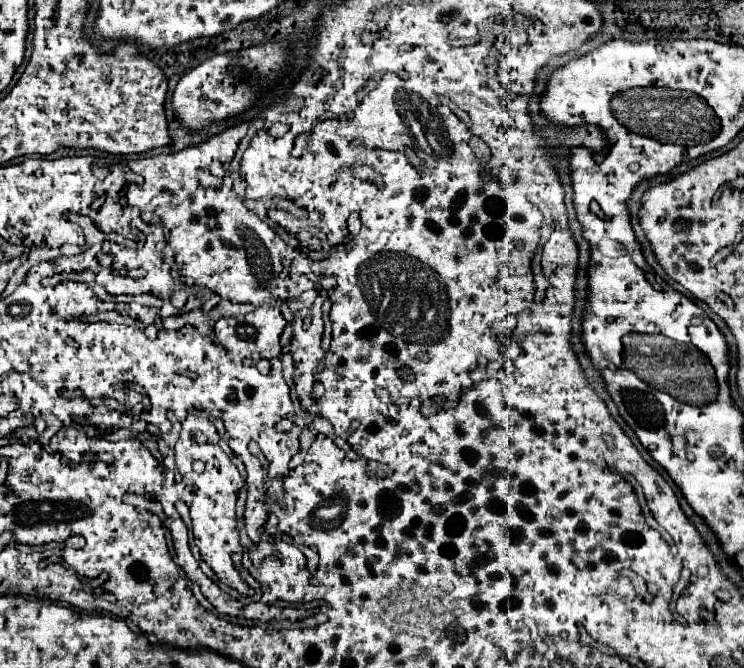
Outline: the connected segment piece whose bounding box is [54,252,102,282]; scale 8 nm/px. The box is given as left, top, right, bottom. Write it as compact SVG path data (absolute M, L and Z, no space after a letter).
M83 252L74 256L58 257L55 259L54 264L57 273L70 273L70 271L79 272L85 269L90 269L95 273L96 282L98 281L97 270L102 269L97 260L90 266L86 266Z

